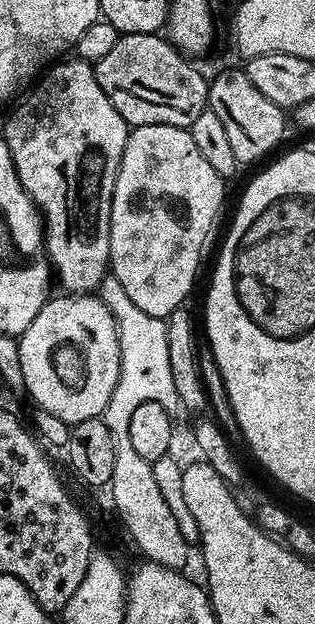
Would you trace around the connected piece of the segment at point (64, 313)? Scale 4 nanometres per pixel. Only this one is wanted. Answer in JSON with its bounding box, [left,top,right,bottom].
[18,296,120,427]

